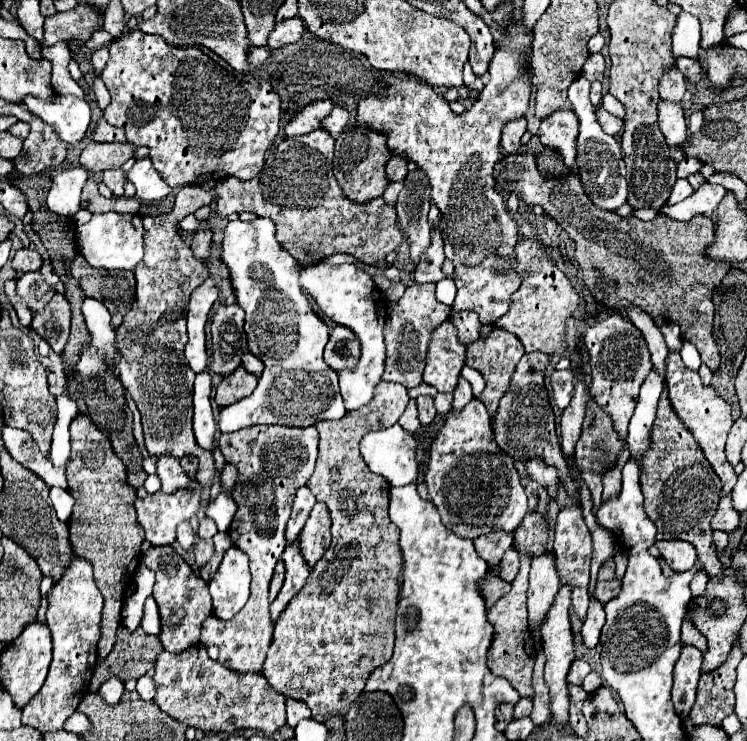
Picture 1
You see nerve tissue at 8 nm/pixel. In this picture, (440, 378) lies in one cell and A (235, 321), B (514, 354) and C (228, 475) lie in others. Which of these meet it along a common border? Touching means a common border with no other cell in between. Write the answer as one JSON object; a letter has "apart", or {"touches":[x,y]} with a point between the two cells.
{"A":"apart","B":{"touches":[465,356]},"C":"apart"}

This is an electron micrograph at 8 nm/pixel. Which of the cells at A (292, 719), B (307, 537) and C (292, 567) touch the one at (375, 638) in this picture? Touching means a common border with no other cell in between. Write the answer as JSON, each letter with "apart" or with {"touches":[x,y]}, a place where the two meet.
{"A":{"touches":[301,701]},"B":{"touches":[330,533]},"C":{"touches":[293,598]}}

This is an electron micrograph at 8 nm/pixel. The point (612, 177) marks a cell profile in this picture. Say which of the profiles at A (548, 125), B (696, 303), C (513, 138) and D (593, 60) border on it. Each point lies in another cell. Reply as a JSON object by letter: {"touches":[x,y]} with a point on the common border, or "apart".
{"A":{"touches":[576,141]},"B":{"touches":[589,197]},"C":"apart","D":{"touches":[586,77]}}

